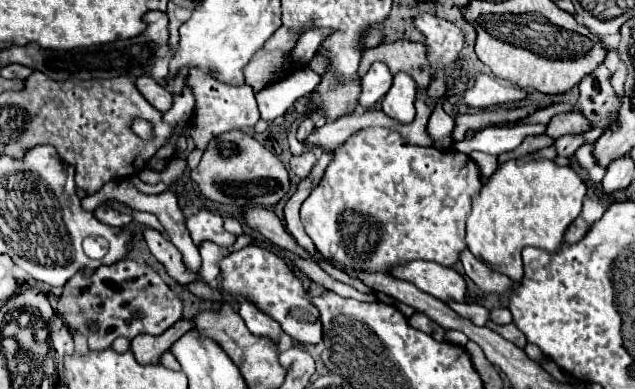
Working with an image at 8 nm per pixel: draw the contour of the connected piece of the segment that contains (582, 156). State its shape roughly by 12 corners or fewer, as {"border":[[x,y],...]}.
{"border":[[584,144],[578,148],[574,158],[586,170],[594,168],[592,144]]}

